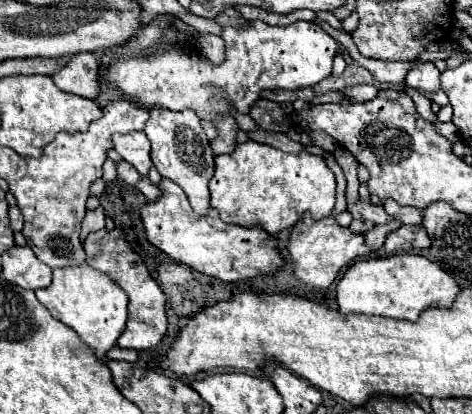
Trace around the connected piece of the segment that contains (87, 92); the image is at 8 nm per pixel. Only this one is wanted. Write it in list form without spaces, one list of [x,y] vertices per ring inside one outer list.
[[[76,53],[66,61],[64,67],[54,71],[50,79],[56,83],[58,89],[66,93],[94,99],[100,91],[98,81],[96,81],[98,65],[100,61],[94,53]]]

